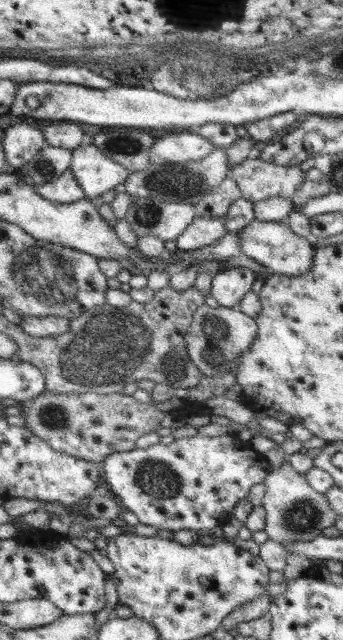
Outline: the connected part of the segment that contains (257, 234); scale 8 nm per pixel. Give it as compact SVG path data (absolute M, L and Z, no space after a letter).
M255 219L251 221L251 224L246 225L242 232L238 232L237 236L239 250L274 273L284 274L287 278L306 274L312 268L312 260L315 256L314 247L306 238L294 234L286 223L262 222Z

